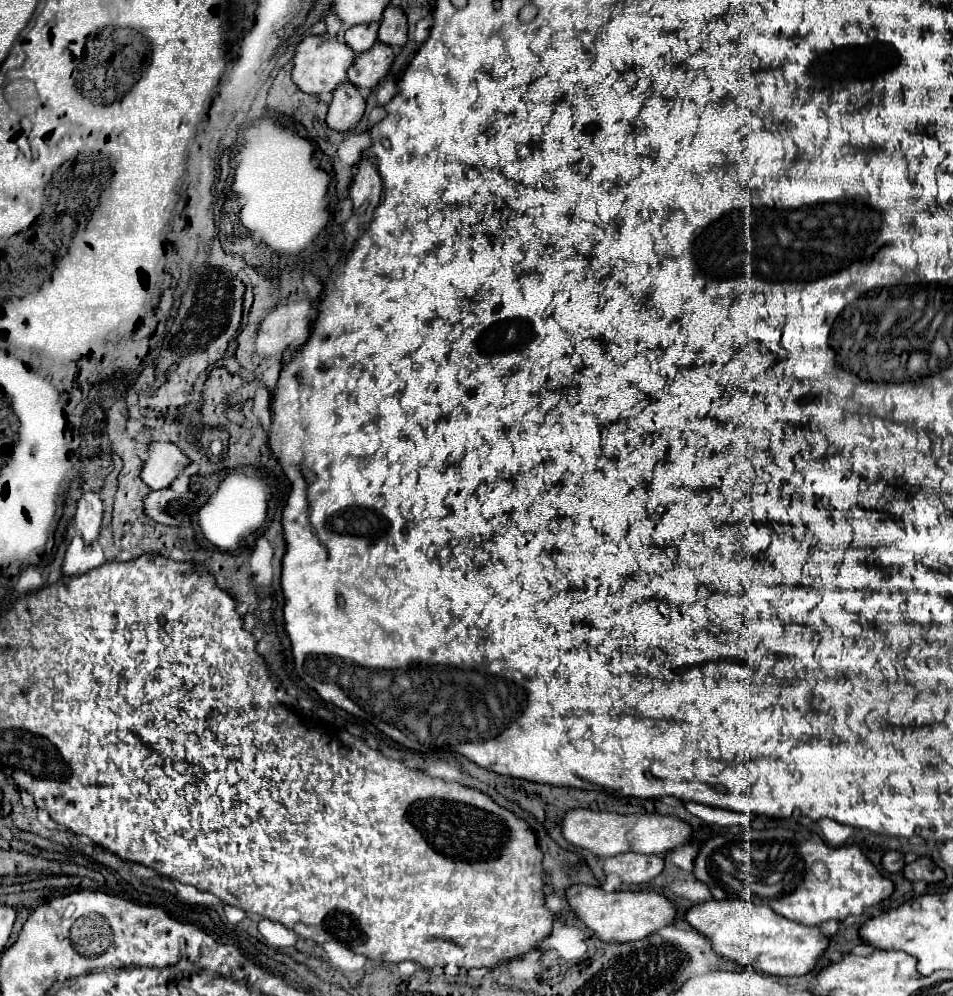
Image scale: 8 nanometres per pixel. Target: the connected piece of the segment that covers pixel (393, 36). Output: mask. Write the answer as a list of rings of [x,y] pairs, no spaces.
[[[387,6],[383,12],[383,22],[379,24],[379,40],[389,46],[407,44],[407,18],[401,8]]]

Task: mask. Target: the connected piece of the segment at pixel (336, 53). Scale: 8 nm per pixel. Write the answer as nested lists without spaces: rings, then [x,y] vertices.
[[[307,36],[299,46],[293,60],[293,80],[299,86],[301,92],[321,96],[321,94],[333,94],[343,82],[347,82],[347,70],[349,64],[353,64],[355,52],[349,46],[343,46],[337,38],[319,38],[319,36]]]

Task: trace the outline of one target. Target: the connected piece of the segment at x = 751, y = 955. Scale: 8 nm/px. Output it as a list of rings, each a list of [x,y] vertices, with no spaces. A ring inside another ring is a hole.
[[[709,900],[693,906],[685,914],[687,922],[707,936],[713,950],[743,966],[753,966],[769,976],[805,976],[815,970],[821,954],[829,946],[829,936],[815,926],[801,926],[767,906],[757,906],[749,900]]]

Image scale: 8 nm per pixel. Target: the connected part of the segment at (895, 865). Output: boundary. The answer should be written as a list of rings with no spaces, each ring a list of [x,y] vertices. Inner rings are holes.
[[[891,850],[891,852],[887,852],[887,854],[883,856],[883,868],[885,868],[887,872],[895,874],[895,872],[899,872],[903,866],[905,866],[905,858],[903,858],[901,852]]]

